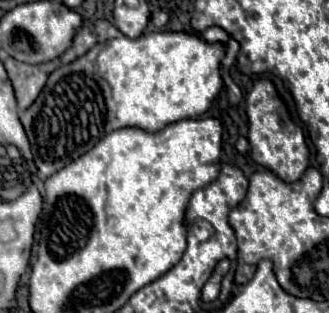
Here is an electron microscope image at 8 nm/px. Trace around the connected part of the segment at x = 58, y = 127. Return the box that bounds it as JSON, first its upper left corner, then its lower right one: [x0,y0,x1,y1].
[20,31,226,179]

